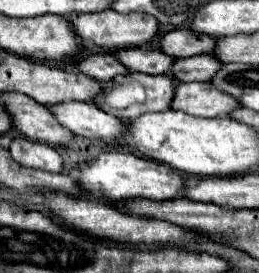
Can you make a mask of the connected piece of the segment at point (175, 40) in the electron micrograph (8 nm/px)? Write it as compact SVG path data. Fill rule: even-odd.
M176 29L166 33L160 39L160 51L170 57L192 57L208 53L214 47L214 37L198 37L198 33L190 33L190 29Z

